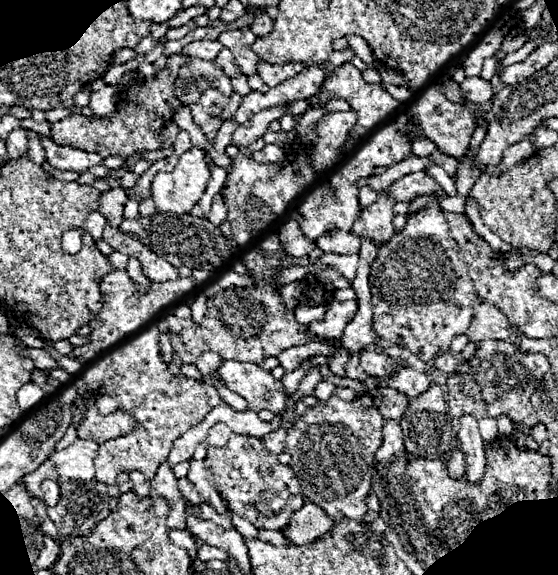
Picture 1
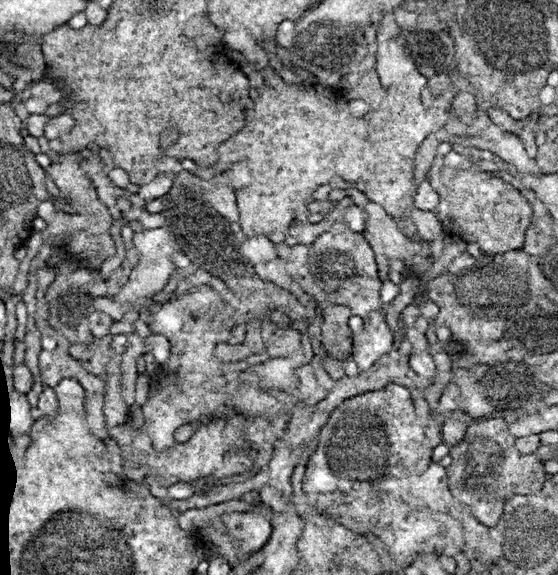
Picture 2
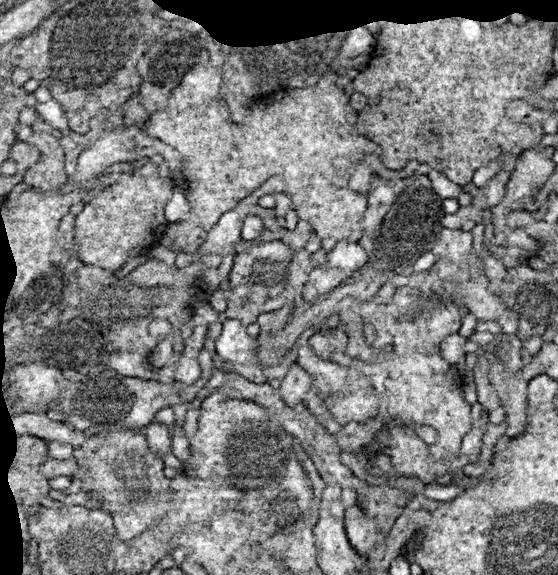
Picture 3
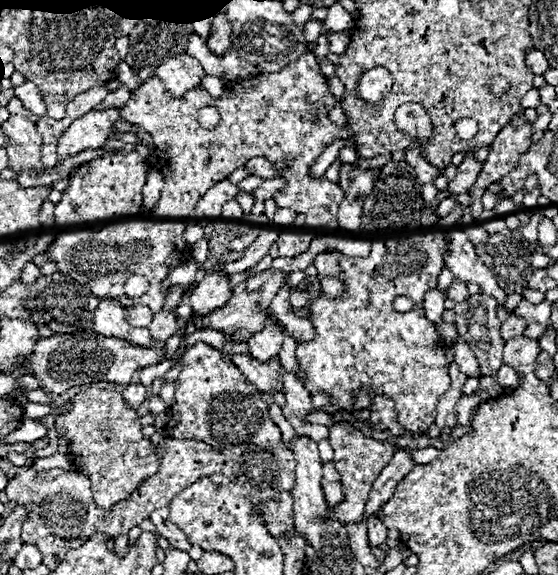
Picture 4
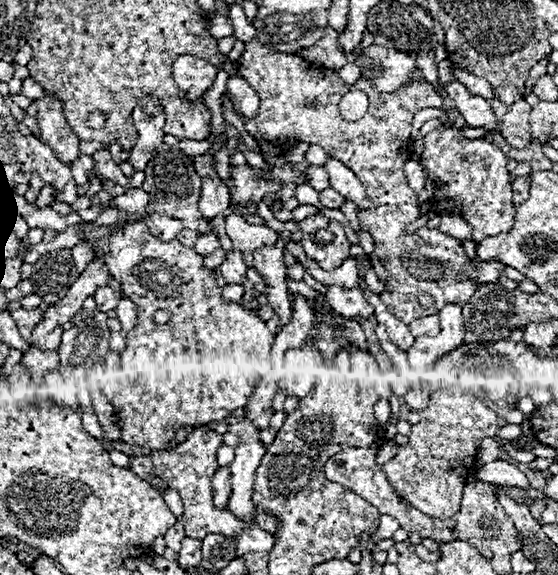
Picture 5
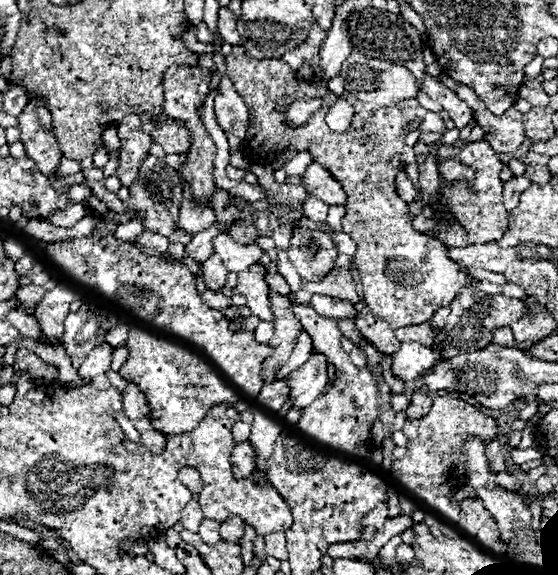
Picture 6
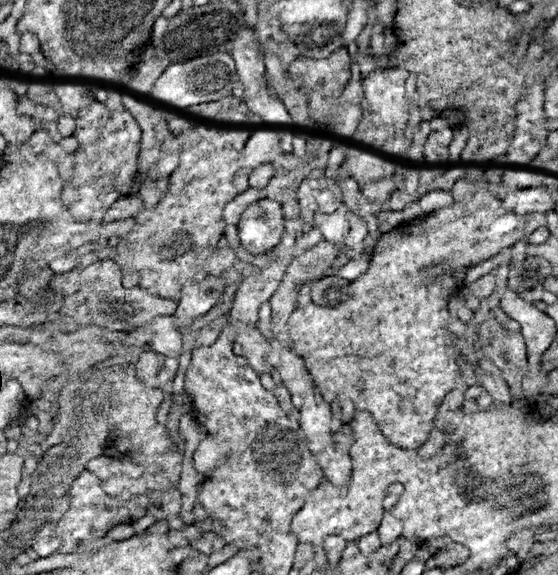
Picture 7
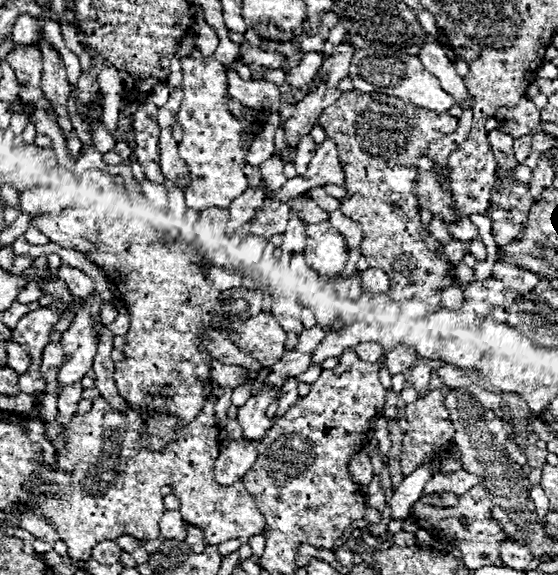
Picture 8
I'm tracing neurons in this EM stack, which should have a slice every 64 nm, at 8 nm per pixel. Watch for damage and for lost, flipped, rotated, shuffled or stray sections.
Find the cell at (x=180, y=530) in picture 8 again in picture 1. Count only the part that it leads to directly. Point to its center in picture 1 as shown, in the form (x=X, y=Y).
(x=477, y=89)

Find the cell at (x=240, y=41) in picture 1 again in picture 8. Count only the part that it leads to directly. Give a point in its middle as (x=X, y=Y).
(x=17, y=311)

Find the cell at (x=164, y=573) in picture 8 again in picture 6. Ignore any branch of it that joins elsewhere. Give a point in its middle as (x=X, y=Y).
(x=223, y=558)

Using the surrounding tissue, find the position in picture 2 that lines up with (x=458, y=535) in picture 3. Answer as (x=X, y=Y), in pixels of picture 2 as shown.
(x=159, y=535)

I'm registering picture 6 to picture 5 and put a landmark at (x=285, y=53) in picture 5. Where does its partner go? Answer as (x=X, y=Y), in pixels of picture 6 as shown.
(x=274, y=62)

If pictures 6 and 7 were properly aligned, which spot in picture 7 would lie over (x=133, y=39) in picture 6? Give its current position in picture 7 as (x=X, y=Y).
(x=443, y=45)

